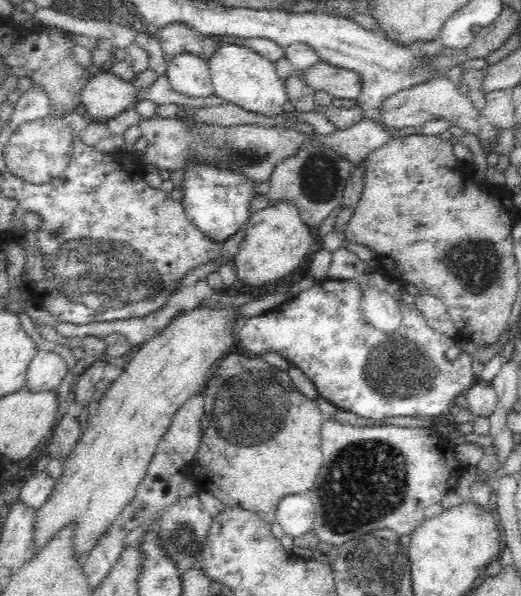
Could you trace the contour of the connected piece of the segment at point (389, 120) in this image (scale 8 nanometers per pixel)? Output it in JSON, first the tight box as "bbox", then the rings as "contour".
{"bbox":[381,76,500,144],"contour":[[[442,76],[414,85],[414,87],[402,89],[382,101],[381,123],[386,128],[399,130],[413,127],[420,130],[428,121],[440,118],[446,119],[452,126],[459,127],[468,134],[475,135],[484,144],[492,144],[496,141],[500,131],[492,126],[481,110],[472,105],[466,94],[460,92],[457,79],[450,76]]]}

